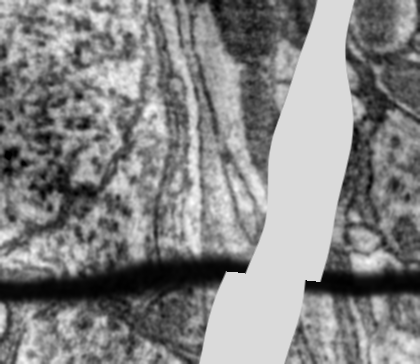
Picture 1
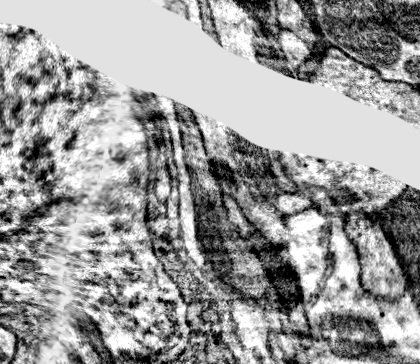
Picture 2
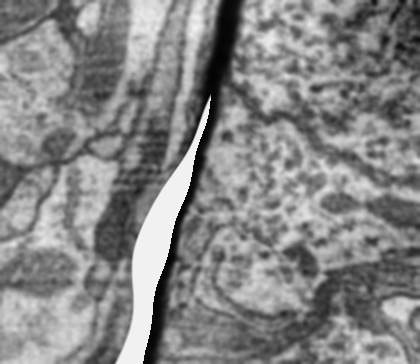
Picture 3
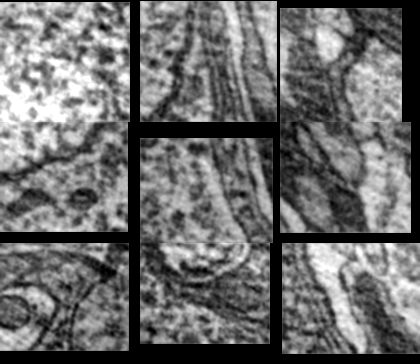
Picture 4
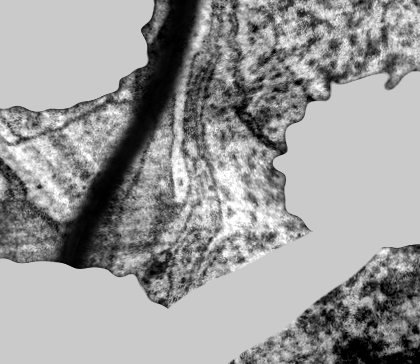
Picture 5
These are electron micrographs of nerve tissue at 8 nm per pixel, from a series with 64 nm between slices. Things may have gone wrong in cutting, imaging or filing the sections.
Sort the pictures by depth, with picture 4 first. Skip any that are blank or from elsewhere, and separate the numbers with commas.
4, 2, 3, 1, 5

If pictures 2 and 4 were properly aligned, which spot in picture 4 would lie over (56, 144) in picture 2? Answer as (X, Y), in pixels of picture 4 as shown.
(123, 78)

